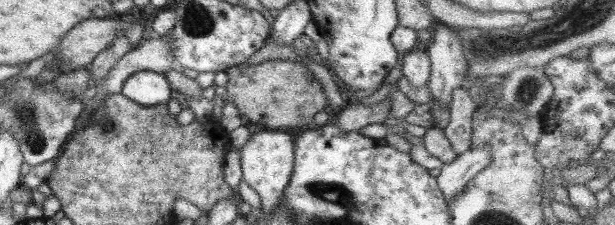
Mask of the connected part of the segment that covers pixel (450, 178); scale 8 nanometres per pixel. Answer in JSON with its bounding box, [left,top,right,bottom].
[435,148,491,201]

